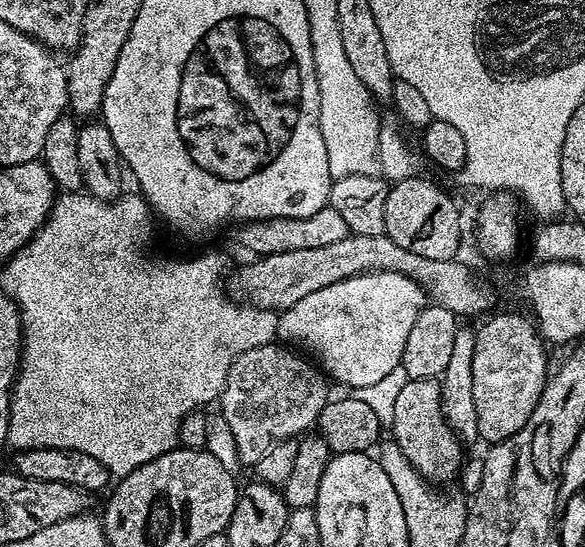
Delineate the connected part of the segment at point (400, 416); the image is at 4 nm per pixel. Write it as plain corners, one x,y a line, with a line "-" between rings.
408,380
396,398
392,439
407,456
411,467
427,483
450,481
462,465
463,442
450,429
441,407
441,384
437,380

